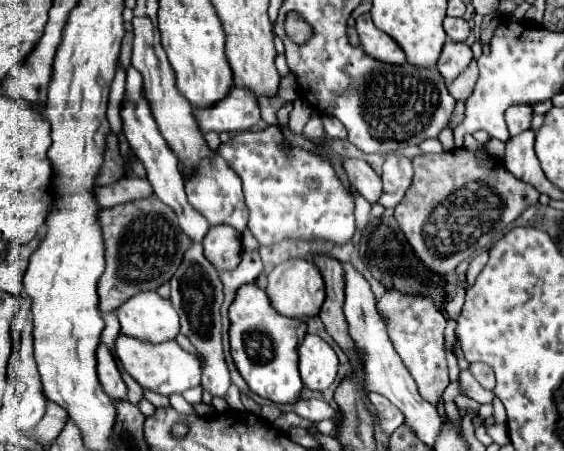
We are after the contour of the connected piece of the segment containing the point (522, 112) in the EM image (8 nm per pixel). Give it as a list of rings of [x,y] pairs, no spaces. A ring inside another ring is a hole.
[[[520,104],[520,106],[510,106],[504,112],[506,118],[506,126],[510,128],[510,136],[518,136],[524,130],[530,130],[530,120],[532,120],[532,108],[528,104]]]

